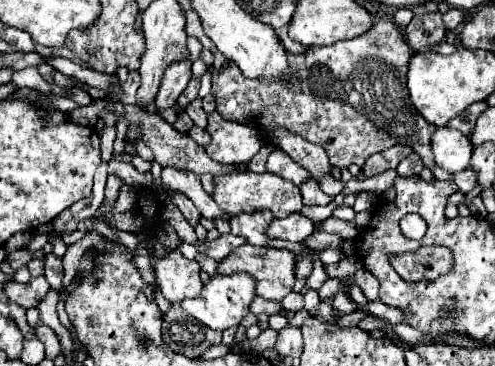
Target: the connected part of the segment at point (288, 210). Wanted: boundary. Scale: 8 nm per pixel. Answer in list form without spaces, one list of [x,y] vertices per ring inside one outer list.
[[[240,172],[240,174],[226,174],[214,178],[216,190],[214,190],[214,200],[222,210],[228,214],[238,214],[238,212],[258,212],[270,208],[274,218],[286,218],[294,212],[302,210],[302,194],[300,188],[282,180],[280,176],[274,176],[270,172],[256,174],[256,172]]]

